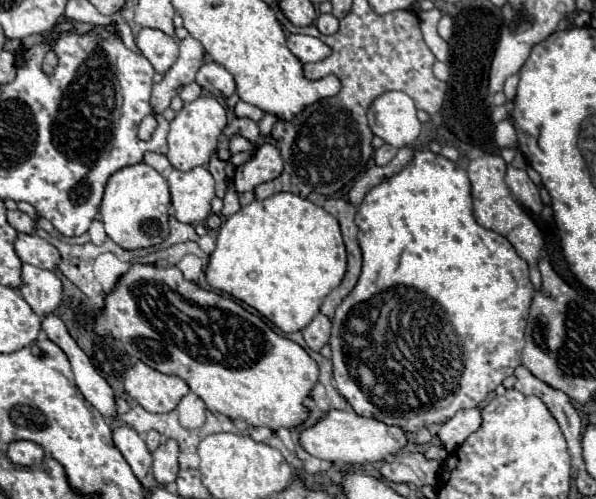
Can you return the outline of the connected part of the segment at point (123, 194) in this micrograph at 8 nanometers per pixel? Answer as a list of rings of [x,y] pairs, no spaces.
[[[139,163],[123,167],[109,177],[99,213],[107,235],[119,247],[131,251],[159,245],[169,237],[169,205],[171,195],[165,177],[159,175],[153,167]]]

